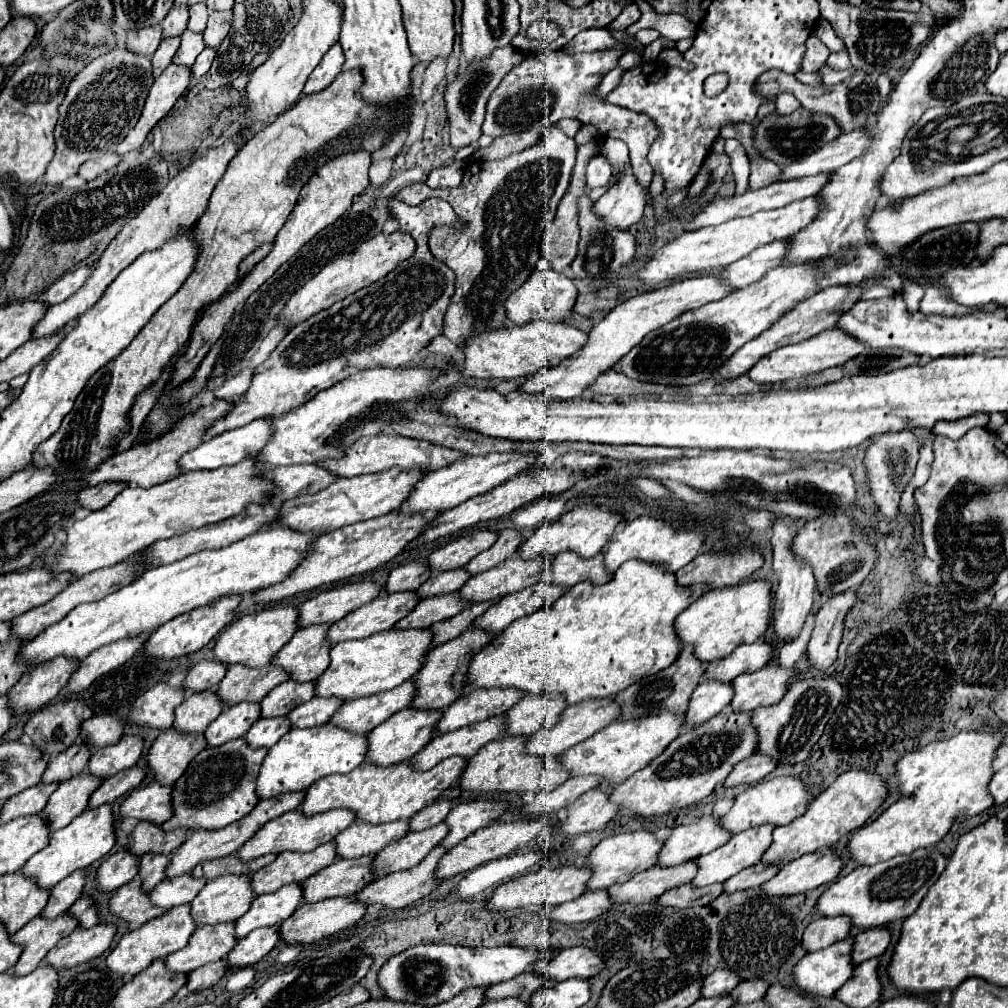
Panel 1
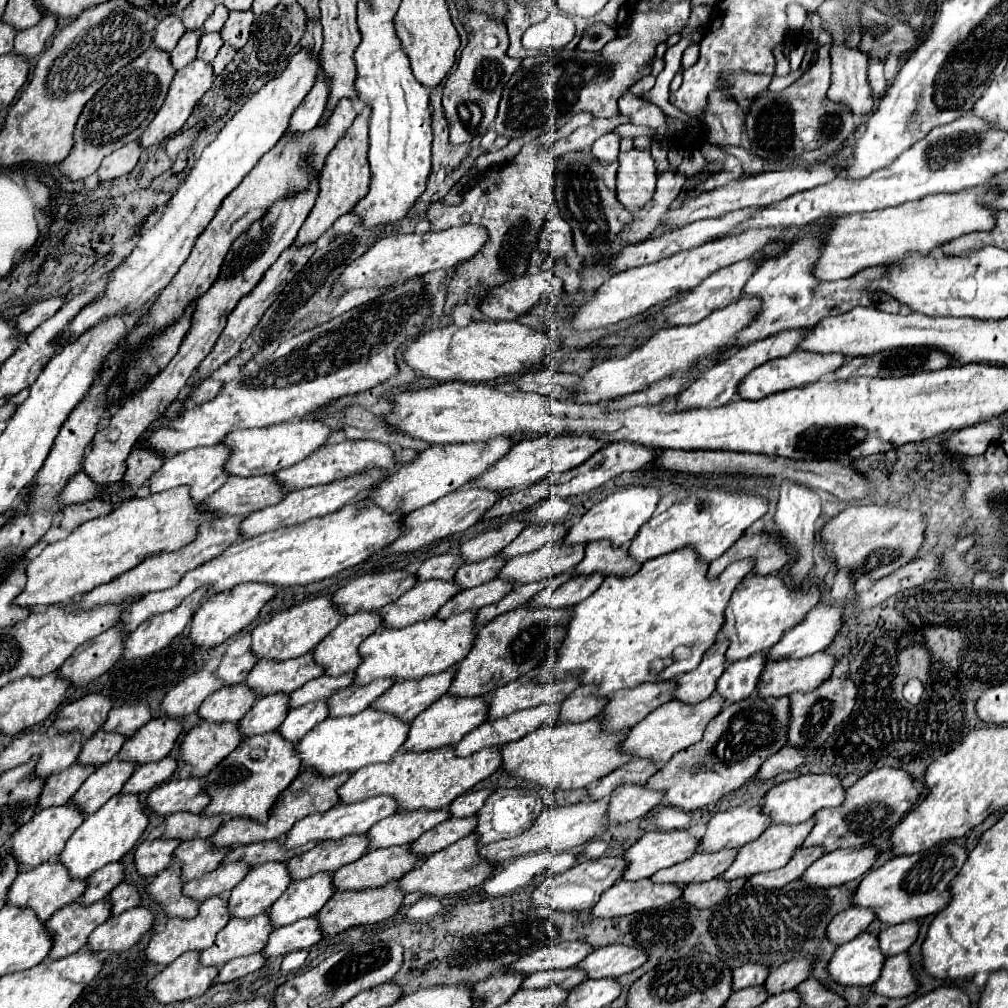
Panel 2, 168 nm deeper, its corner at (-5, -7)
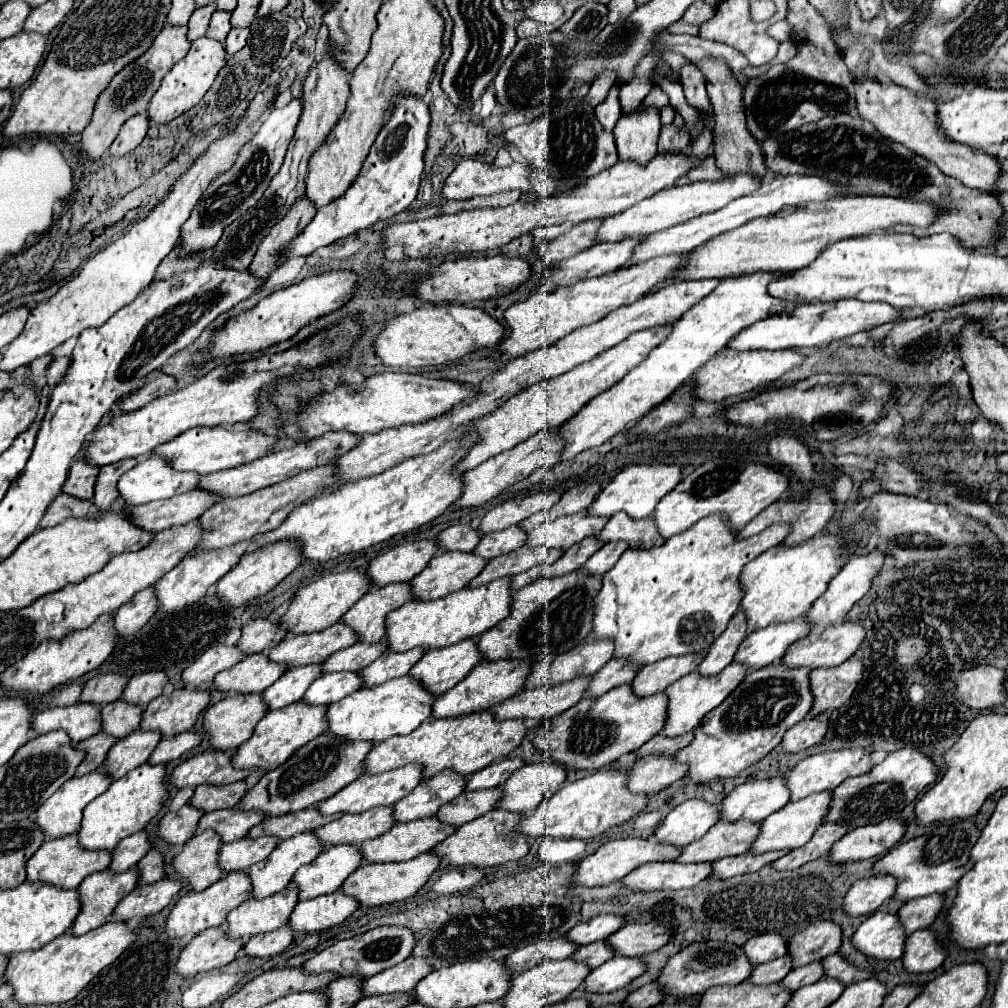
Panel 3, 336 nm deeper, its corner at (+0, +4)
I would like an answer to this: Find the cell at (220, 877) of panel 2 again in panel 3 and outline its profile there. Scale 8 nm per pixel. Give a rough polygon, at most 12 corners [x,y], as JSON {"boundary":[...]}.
{"boundary":[[276,837],[240,839],[220,847],[222,873],[246,871],[266,859]]}

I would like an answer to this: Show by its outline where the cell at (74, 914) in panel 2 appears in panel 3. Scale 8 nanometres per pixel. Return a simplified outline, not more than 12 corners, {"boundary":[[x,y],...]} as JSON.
{"boundary":[[134,869],[92,873],[76,889],[80,913],[72,935],[112,915],[136,887]]}

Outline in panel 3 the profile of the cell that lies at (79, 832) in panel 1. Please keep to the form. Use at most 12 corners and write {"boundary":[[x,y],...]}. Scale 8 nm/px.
{"boundary":[[140,765],[86,805],[78,843],[112,851],[162,809],[166,765]]}

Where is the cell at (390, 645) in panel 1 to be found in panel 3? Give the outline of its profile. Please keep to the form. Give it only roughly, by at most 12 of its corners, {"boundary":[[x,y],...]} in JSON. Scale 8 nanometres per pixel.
{"boundary":[[510,577],[388,613],[388,651],[478,639],[508,617]]}

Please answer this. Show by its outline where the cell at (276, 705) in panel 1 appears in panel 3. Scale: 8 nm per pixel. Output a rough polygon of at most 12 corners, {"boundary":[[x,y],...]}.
{"boundary":[[356,643],[332,653],[322,675],[360,671],[386,651],[380,643]]}

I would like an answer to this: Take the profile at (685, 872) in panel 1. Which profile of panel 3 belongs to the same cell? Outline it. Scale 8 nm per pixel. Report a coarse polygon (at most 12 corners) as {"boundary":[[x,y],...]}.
{"boundary":[[718,821],[676,863],[742,855],[758,835],[750,821]]}

